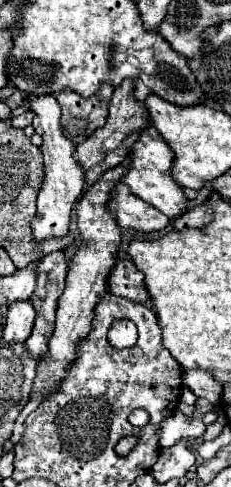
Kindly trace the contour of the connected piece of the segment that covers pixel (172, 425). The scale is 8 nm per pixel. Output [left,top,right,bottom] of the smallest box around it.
[157,411,205,449]

